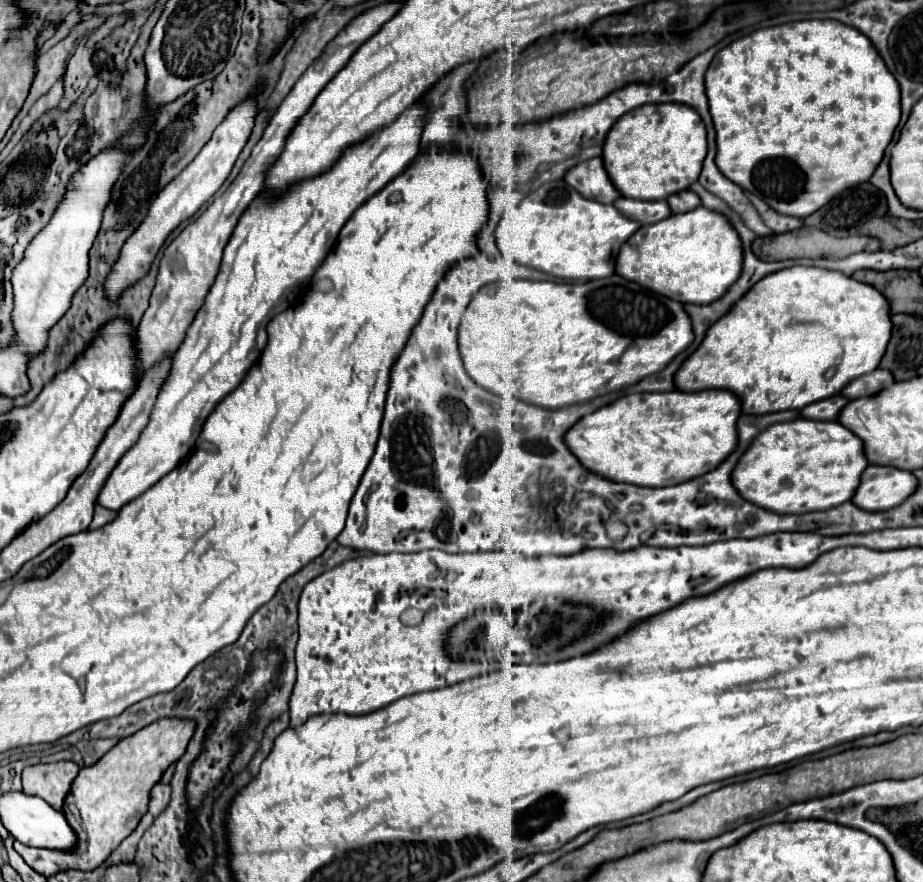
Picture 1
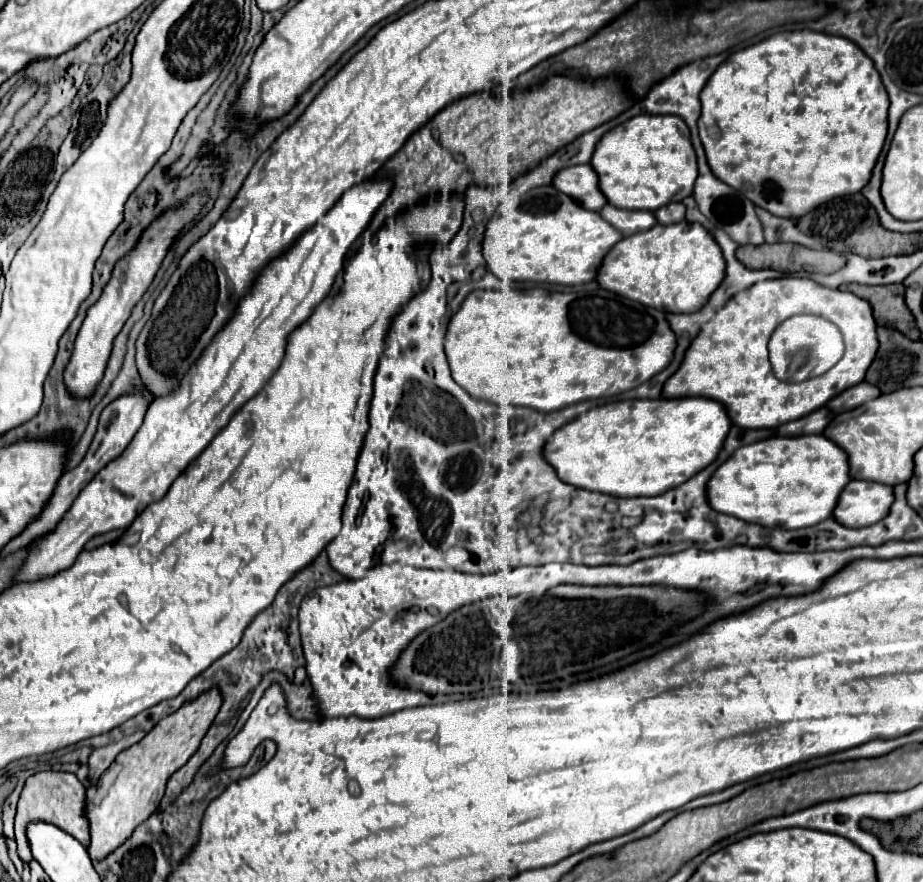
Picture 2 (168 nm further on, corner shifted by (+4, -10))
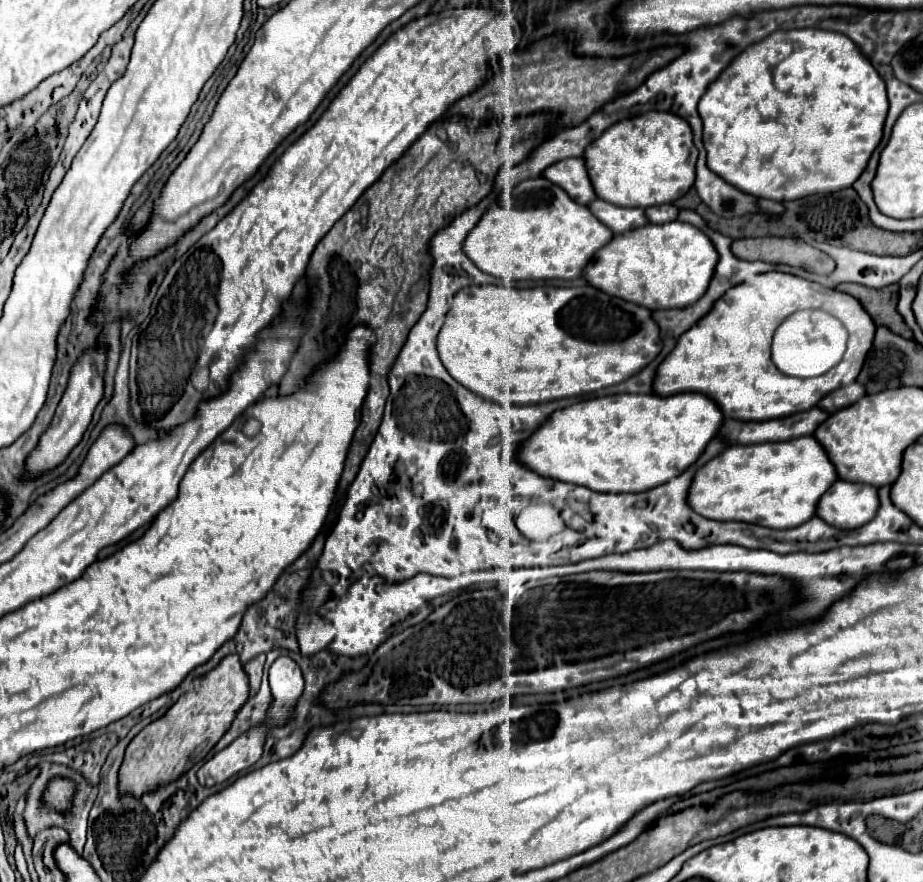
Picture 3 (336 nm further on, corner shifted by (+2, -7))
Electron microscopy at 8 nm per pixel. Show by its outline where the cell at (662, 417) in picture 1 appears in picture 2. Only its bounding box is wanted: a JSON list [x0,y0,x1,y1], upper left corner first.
[545,399,731,497]

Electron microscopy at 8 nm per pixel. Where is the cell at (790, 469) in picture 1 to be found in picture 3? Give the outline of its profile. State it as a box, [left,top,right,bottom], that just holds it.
[687,436,837,528]

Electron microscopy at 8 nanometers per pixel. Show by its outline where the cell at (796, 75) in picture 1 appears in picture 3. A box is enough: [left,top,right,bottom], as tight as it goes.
[699,28,887,200]

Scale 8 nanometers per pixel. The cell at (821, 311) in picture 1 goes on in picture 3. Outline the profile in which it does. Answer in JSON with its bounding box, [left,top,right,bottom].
[653,272,875,422]

